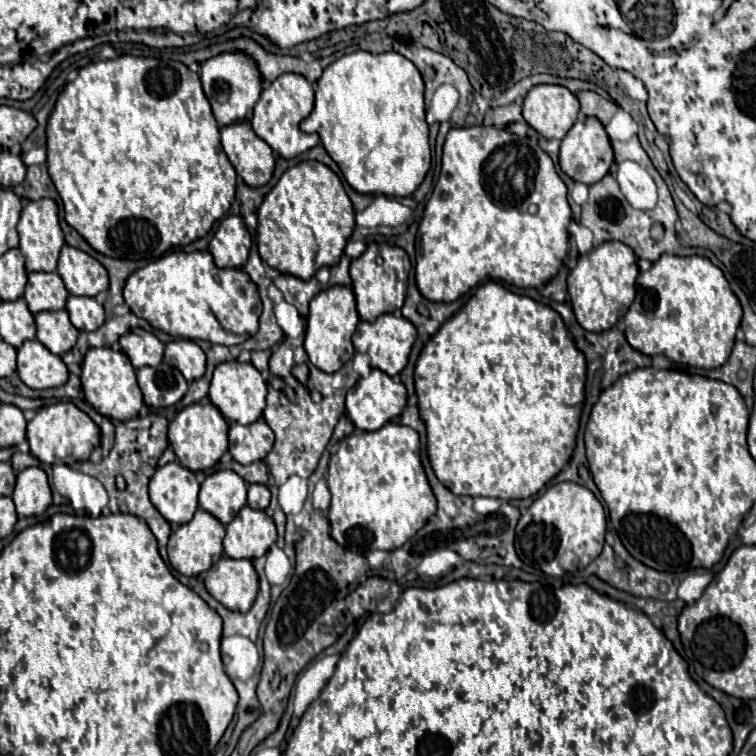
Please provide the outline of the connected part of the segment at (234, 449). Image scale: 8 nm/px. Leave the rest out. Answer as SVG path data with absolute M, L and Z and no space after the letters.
M256 420L248 426L230 424L230 454L240 464L252 464L262 460L274 446L274 432L264 420Z

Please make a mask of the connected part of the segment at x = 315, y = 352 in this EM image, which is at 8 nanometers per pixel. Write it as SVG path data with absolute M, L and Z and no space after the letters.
M330 286L328 290L322 290L320 294L316 294L310 302L310 314L308 314L306 338L304 338L304 348L310 362L322 372L338 372L354 356L352 334L358 322L360 322L360 316L356 310L356 298L352 288Z

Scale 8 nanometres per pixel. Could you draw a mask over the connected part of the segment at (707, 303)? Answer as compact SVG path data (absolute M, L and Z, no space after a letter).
M664 254L660 256L658 262L650 266L650 270L640 272L636 286L638 286L636 300L624 314L626 340L628 344L632 344L632 348L648 356L662 354L674 362L704 370L714 370L728 362L728 356L734 346L736 330L742 320L742 306L736 294L732 292L728 280L724 278L724 272L718 266L714 266L708 258L702 256Z

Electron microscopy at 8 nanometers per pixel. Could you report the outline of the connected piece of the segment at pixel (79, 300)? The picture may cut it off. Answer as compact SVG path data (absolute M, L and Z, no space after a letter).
M68 296L66 310L70 314L70 322L82 332L82 330L96 330L104 324L106 312L102 304L98 304L90 296Z

